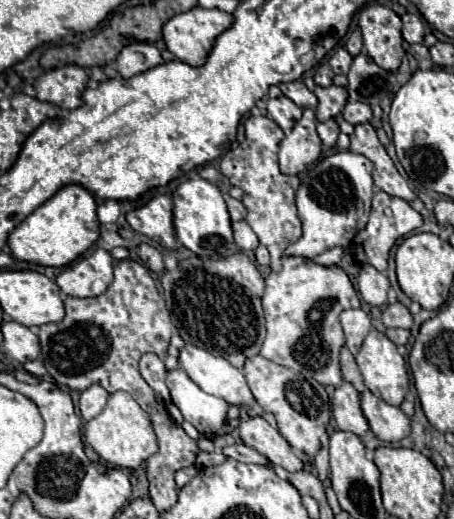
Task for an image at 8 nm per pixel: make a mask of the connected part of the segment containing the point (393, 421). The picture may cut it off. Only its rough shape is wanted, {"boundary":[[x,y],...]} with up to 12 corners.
{"boundary":[[370,391],[360,405],[372,433],[392,443],[410,435],[410,419]]}

